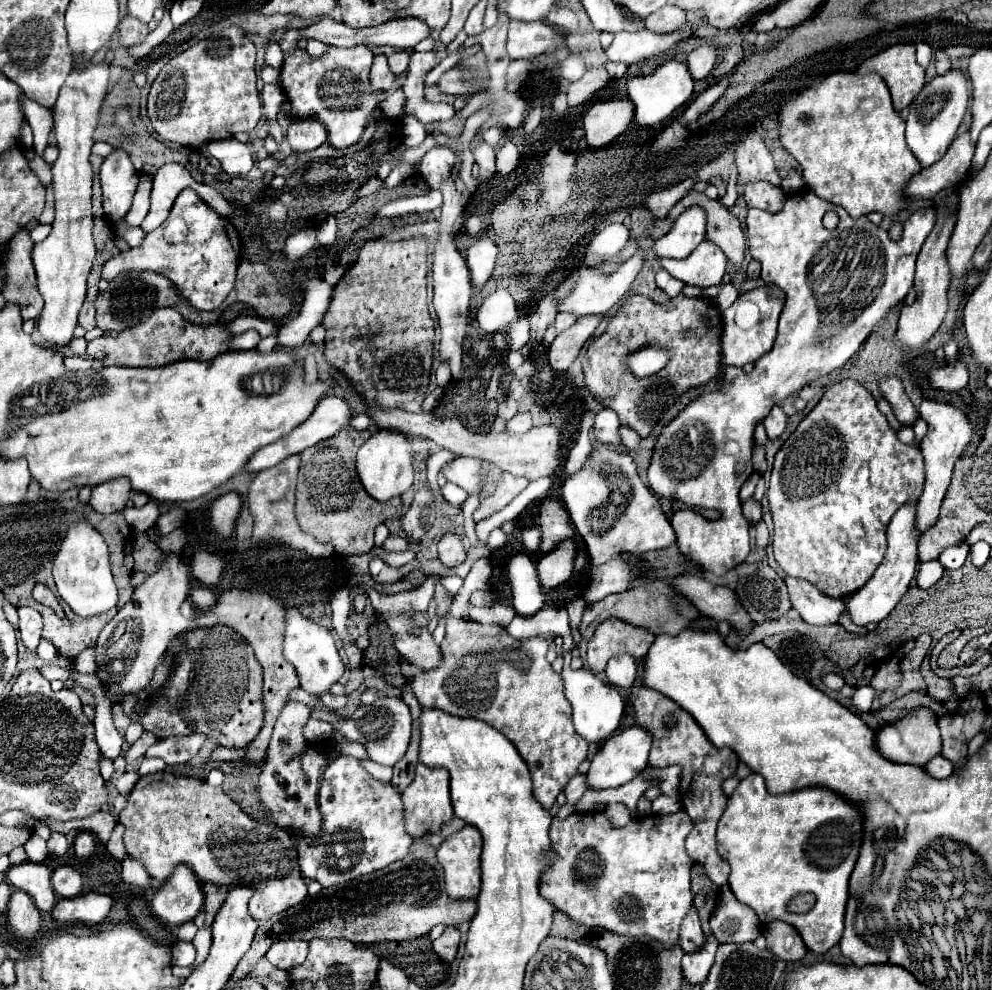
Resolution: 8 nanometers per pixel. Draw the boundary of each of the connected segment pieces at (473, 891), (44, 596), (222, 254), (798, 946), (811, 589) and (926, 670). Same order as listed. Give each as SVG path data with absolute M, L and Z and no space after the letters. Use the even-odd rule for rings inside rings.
M464 825L450 835L436 851L446 875L446 893L454 899L476 899L480 893L482 835L476 827Z
M38 585L38 587L36 587L36 591L34 591L34 597L36 597L40 603L44 603L44 605L52 607L57 615L64 615L64 617L66 617L63 608L60 606L60 603L56 601L56 597L54 597L54 593L52 593L48 587Z
M184 189L168 219L148 233L138 247L132 247L104 263L102 279L112 281L126 271L154 271L166 275L180 293L200 311L218 309L234 287L236 267L240 261L240 237L228 219L216 215L192 189Z
M772 921L764 929L768 949L784 961L800 961L806 955L806 945L800 933L786 921Z
M786 577L788 595L792 607L802 615L802 619L810 625L830 625L838 623L838 615L844 609L840 599L832 599L818 591L812 583L796 577Z
M930 654L924 658L920 671L922 671L922 677L924 677L926 685L928 685L928 695L932 699L948 701L956 693L950 679L944 679L944 677L936 677L934 675L934 671L930 669Z

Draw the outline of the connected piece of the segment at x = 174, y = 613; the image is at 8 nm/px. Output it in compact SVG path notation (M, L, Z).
M162 551L162 559L158 563L158 571L150 575L140 587L134 589L132 599L118 609L114 619L102 629L96 643L96 663L98 677L106 685L112 703L118 703L126 693L134 693L144 689L154 673L156 661L166 651L172 637L182 631L217 624L217 617L212 614L202 617L186 618L180 615L180 605L190 595L188 567L180 561L174 551Z

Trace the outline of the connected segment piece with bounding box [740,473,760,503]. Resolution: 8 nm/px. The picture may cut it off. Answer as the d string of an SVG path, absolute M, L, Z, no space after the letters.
M752 473L752 475L750 475L750 479L742 485L742 489L740 489L740 501L742 501L742 503L744 503L744 501L748 501L748 499L752 499L758 479L760 479L760 473Z

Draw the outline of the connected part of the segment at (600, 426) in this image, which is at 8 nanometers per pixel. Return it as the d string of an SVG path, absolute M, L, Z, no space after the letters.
M602 409L596 413L596 419L594 419L594 437L598 443L604 443L604 445L614 445L614 447L622 447L622 439L620 439L620 421L616 417L616 413L612 409Z

